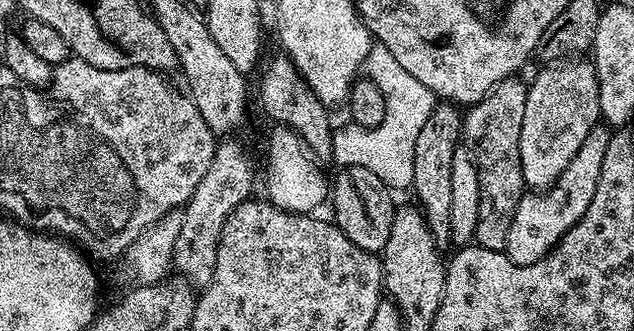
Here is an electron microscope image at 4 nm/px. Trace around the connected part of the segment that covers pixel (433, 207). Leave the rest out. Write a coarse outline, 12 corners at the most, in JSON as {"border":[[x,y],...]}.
{"border":[[440,102],[414,145],[415,203],[437,245],[450,234],[462,112]]}

